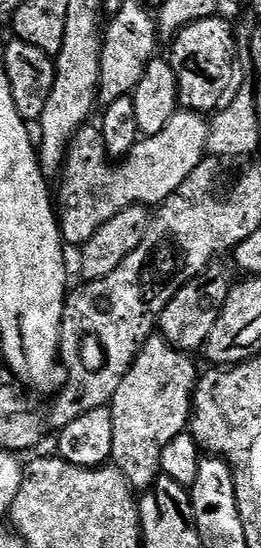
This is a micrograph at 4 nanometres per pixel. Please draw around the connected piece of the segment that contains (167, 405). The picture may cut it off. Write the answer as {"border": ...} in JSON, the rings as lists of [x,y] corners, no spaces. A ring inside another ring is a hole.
{"border":[[[154,334],[140,349],[126,378],[122,378],[122,386],[114,390],[114,398],[110,405],[114,422],[111,463],[132,483],[133,489],[147,490],[152,487],[161,475],[162,450],[166,450],[166,446],[170,446],[170,442],[174,442],[174,438],[178,438],[178,434],[182,434],[189,427],[192,418],[192,396],[196,392],[198,379],[196,364],[192,359],[189,353],[174,347],[161,334]]]}

